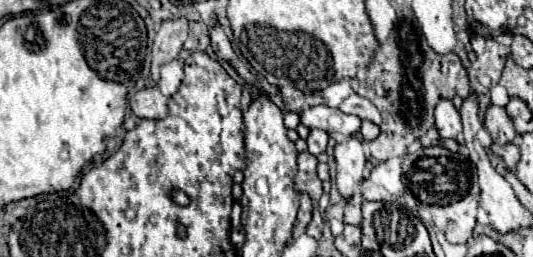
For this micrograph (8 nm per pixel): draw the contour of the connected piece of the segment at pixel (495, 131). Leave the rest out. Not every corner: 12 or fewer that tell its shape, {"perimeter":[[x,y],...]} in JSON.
{"perimeter":[[490,105],[484,117],[492,141],[516,139],[512,119],[502,107]]}

